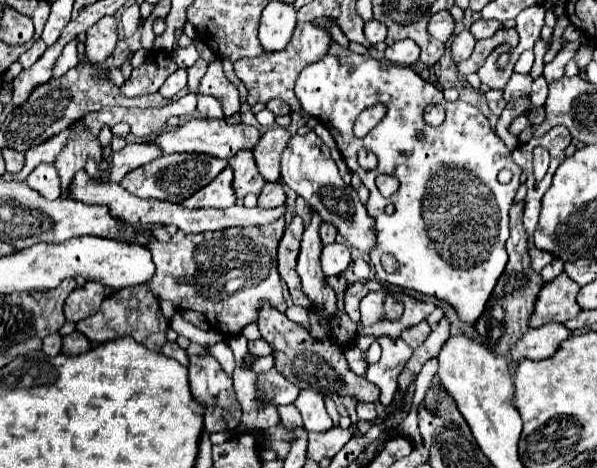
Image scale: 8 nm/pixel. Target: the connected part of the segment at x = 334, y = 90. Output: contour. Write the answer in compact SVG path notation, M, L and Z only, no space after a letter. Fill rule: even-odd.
M337 43L331 45L323 61L313 63L299 73L295 95L301 109L307 115L317 117L331 131L347 167L357 173L369 189L365 209L375 219L377 235L377 245L369 257L377 277L397 287L435 295L437 299L451 303L461 321L473 325L481 317L485 303L507 265L505 241L509 239L509 207L521 177L521 167L515 165L511 151L491 129L487 117L461 99L455 103L445 101L435 85L421 79L409 67L385 65L371 55L353 53ZM375 103L385 105L385 117L365 139L353 137L355 117ZM429 103L443 103L447 117L441 127L425 125L423 109ZM359 149L369 149L377 155L377 169L367 171L357 165ZM505 167L513 173L513 179L509 183L499 183L497 173ZM379 173L395 175L401 183L389 199L375 187L375 177ZM387 203L393 203L393 215L385 213ZM383 253L391 253L397 259L399 265L395 273L385 273L381 267L379 257Z

